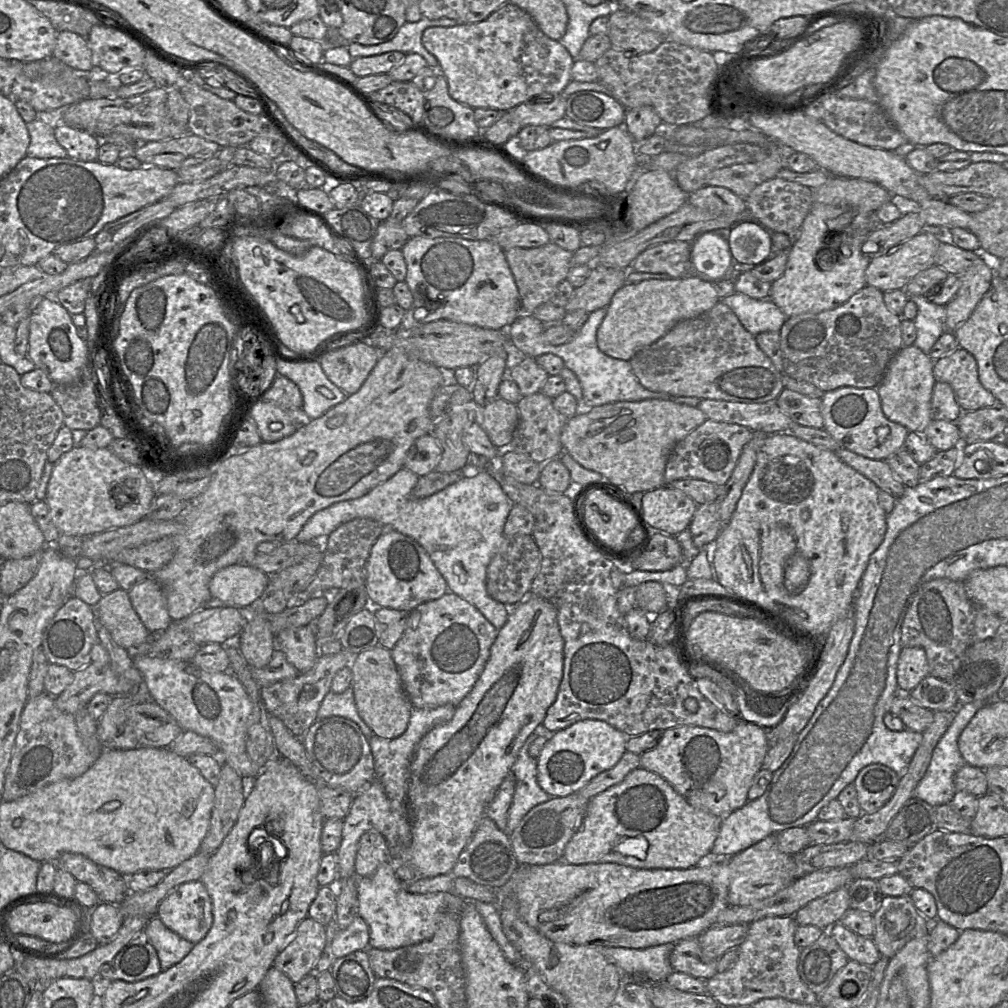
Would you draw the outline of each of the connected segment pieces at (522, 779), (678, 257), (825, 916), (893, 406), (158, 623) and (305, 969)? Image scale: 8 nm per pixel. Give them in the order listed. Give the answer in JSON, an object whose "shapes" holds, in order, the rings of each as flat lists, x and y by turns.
{"shapes":[[[531,733,528,736,512,767,515,791,508,811,506,833,509,835,532,808,551,798,551,796,538,785,537,759,529,755,529,747,535,739,535,733]],[[664,242,640,253,630,265,629,270,681,278,690,273,690,255,690,242]],[[847,886,818,897,800,908,794,919,797,925,813,925,827,931,849,910]],[[914,345,903,346,890,360,881,382,876,387,885,417,906,427,909,432,923,434,932,421,931,397,936,383,933,374,934,361]],[[148,576,128,591,133,609,151,634,165,631,172,623,167,600,161,585]],[[307,916,274,960,273,966,296,984,309,975,325,952,325,926]]]}

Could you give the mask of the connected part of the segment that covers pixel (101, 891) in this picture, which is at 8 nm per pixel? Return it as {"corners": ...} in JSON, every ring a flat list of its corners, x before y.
{"corners":[[63,853,54,861,74,876,77,882,87,883,101,902,119,905,129,893,128,877,77,853]]}

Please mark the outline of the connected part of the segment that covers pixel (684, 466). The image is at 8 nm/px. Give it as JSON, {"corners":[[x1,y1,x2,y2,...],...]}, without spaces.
{"corners":[[707,418,675,445,666,463,665,485,680,479,694,478,723,486,730,478,744,446,753,435,754,432,745,426]]}

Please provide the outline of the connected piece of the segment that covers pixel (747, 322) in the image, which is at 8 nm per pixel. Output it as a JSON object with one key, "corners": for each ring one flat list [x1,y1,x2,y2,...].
{"corners":[[735,292,721,301,734,312,743,327,753,336,767,331,780,332,788,318,770,297,754,299]]}

